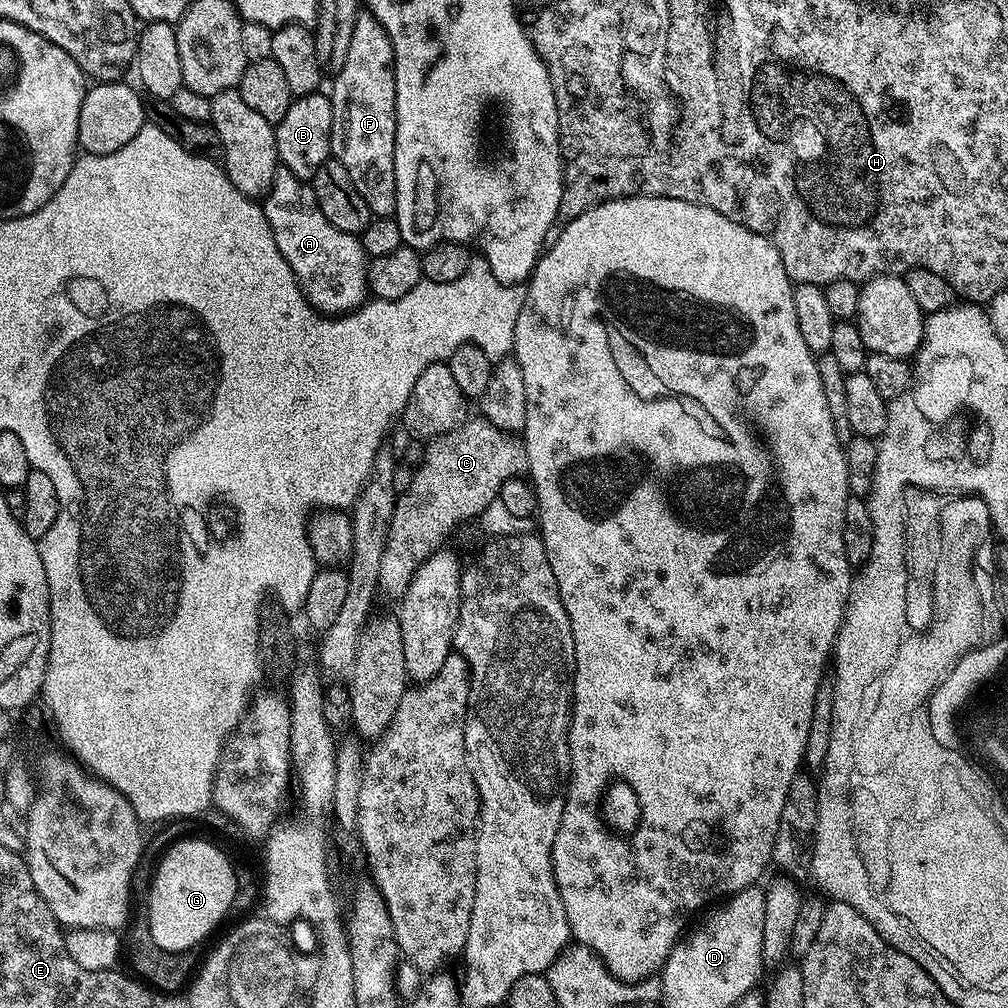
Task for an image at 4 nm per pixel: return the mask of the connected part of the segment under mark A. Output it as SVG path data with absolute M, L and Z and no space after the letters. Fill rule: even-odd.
M277 167L266 189L262 207L282 258L286 258L305 298L316 311L343 314L365 303L369 291L366 253L360 245L360 237L326 222L316 207L316 195L305 181L297 178L289 168Z

